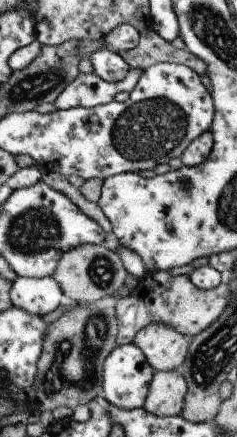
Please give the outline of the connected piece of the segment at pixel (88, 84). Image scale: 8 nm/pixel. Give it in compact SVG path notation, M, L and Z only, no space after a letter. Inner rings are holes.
M129 68L129 73L121 82L107 83L99 76L80 73L54 101L56 109L72 107L95 107L114 101L119 92L131 93L139 82L143 70Z

